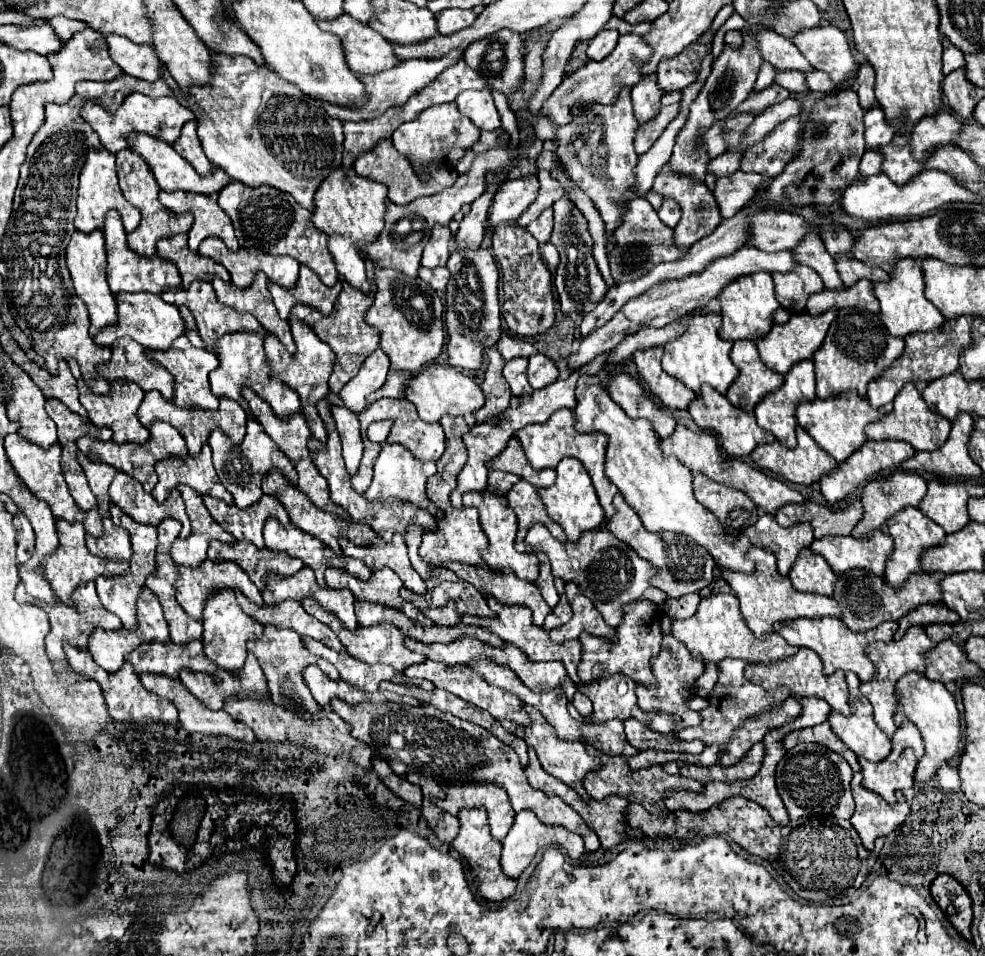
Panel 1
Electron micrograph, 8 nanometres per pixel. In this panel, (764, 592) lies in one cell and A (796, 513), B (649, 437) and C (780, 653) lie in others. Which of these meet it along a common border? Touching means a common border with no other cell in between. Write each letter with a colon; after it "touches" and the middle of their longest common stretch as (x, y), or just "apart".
A: apart
B: touches (742, 571)
C: touches (745, 622)

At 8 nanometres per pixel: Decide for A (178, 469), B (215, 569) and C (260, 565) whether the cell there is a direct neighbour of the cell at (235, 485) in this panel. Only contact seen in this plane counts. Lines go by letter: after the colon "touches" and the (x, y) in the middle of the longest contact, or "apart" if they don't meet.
A: touches (216, 474)
B: apart
C: apart

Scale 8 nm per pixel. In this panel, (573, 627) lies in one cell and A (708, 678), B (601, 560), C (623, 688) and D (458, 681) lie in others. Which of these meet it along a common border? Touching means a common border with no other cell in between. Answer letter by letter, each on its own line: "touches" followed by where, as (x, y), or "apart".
A: apart
B: touches (590, 602)
C: apart
D: apart

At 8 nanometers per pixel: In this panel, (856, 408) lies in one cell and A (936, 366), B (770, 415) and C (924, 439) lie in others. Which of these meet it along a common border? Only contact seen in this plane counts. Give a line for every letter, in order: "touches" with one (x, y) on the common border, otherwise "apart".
A: touches (875, 406)
B: touches (796, 407)
C: touches (877, 420)

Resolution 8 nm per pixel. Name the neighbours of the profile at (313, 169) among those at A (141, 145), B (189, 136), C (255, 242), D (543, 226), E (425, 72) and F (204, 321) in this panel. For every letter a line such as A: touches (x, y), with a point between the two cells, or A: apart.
A: touches (223, 170)
B: touches (200, 144)
C: touches (274, 188)
D: apart
E: touches (329, 114)
F: apart

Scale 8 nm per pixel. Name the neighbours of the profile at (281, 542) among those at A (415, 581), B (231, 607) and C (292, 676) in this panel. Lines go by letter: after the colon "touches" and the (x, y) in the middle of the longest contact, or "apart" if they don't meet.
A: touches (359, 559)
B: apart
C: apart

